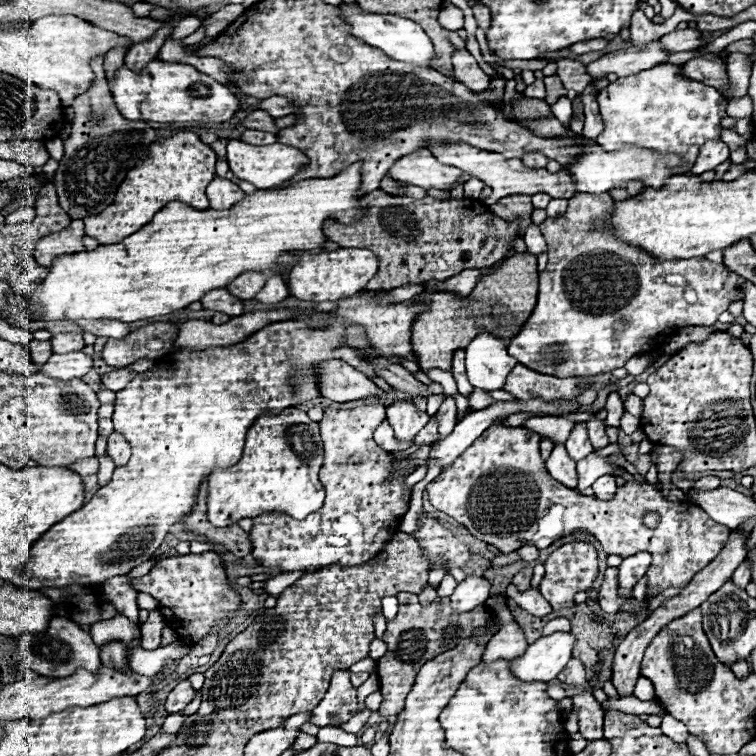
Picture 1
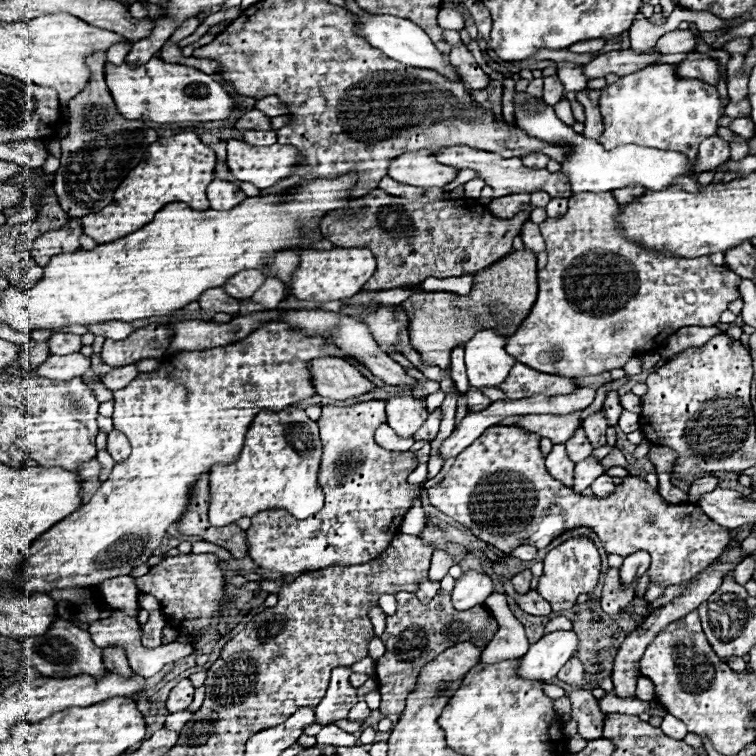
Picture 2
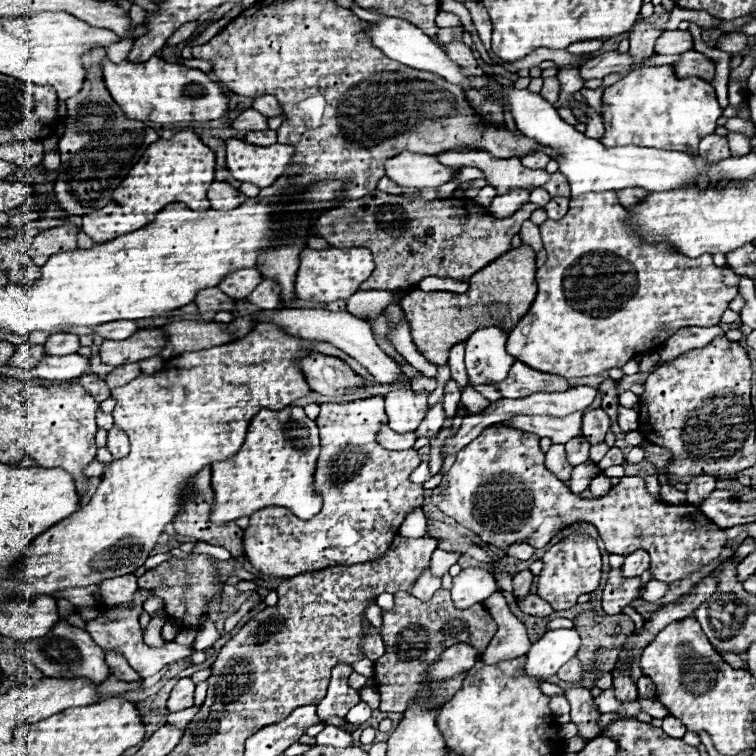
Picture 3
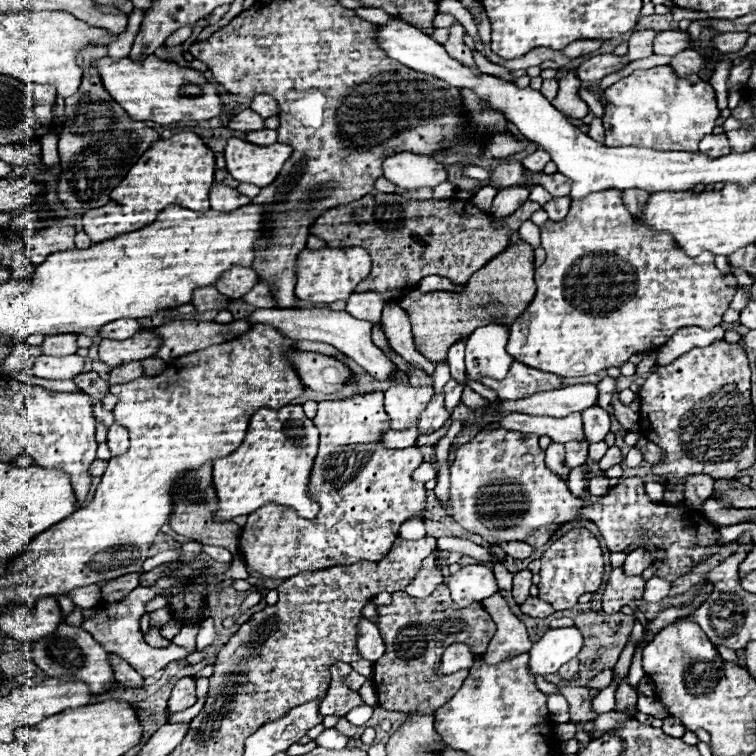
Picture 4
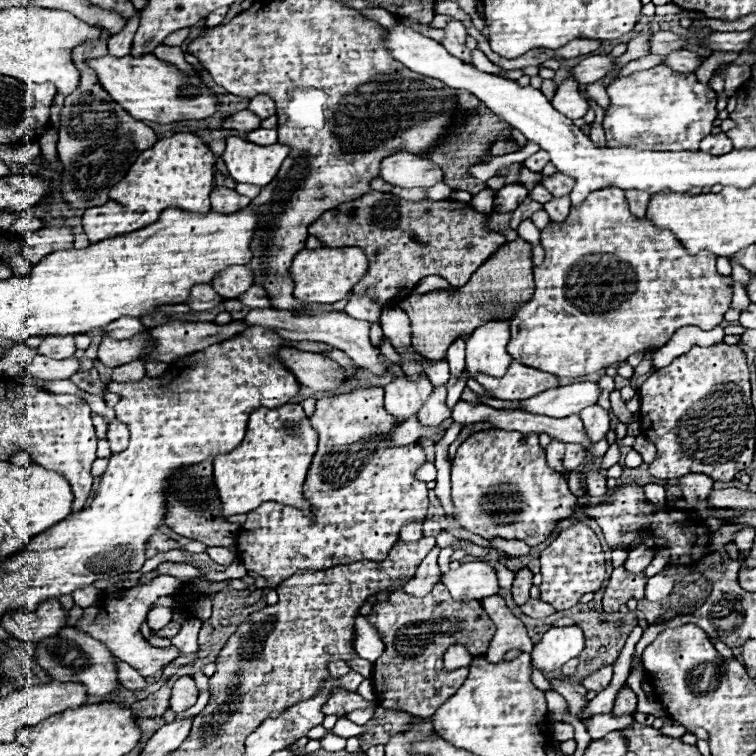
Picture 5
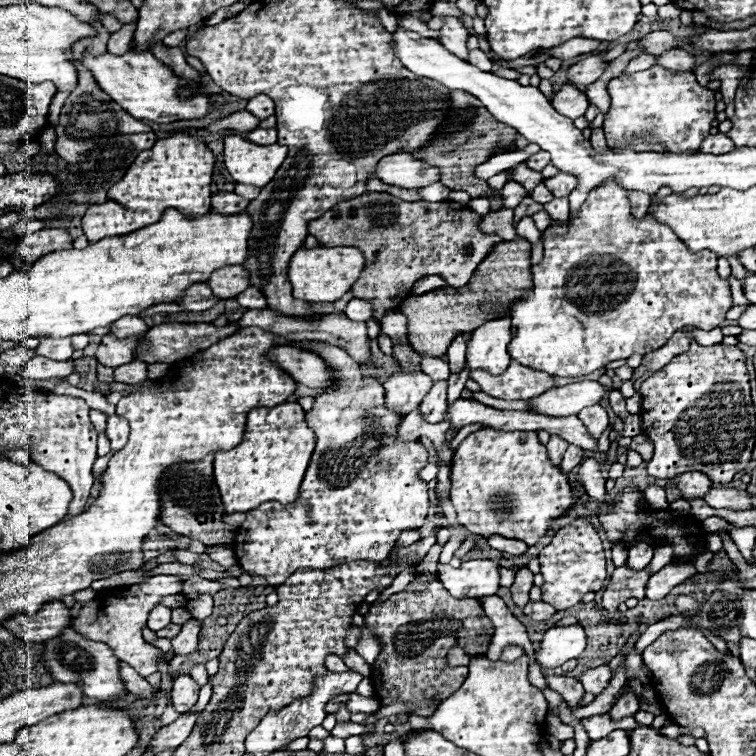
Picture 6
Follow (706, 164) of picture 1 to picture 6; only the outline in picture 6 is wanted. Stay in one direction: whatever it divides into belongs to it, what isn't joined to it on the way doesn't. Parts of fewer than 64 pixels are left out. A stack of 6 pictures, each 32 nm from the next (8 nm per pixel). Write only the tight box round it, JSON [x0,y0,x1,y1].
[700,134,734,154]

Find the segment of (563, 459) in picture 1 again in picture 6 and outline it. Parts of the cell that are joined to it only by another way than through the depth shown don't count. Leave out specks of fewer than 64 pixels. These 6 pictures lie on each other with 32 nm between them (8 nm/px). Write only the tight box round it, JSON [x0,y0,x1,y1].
[546,436,568,468]

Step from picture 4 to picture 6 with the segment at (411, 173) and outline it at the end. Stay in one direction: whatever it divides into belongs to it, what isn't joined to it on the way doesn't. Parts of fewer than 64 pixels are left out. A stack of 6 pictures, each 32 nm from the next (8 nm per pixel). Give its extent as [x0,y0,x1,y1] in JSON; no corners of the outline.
[376,152,440,188]

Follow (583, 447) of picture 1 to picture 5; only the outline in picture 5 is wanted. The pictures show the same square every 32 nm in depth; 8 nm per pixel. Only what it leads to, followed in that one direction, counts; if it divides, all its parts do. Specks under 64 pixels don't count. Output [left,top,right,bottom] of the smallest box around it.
[564,444,586,472]

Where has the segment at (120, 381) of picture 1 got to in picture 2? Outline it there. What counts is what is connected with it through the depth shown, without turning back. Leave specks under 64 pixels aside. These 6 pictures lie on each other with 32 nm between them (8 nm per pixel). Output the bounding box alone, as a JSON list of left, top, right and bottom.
[102,364,138,390]

